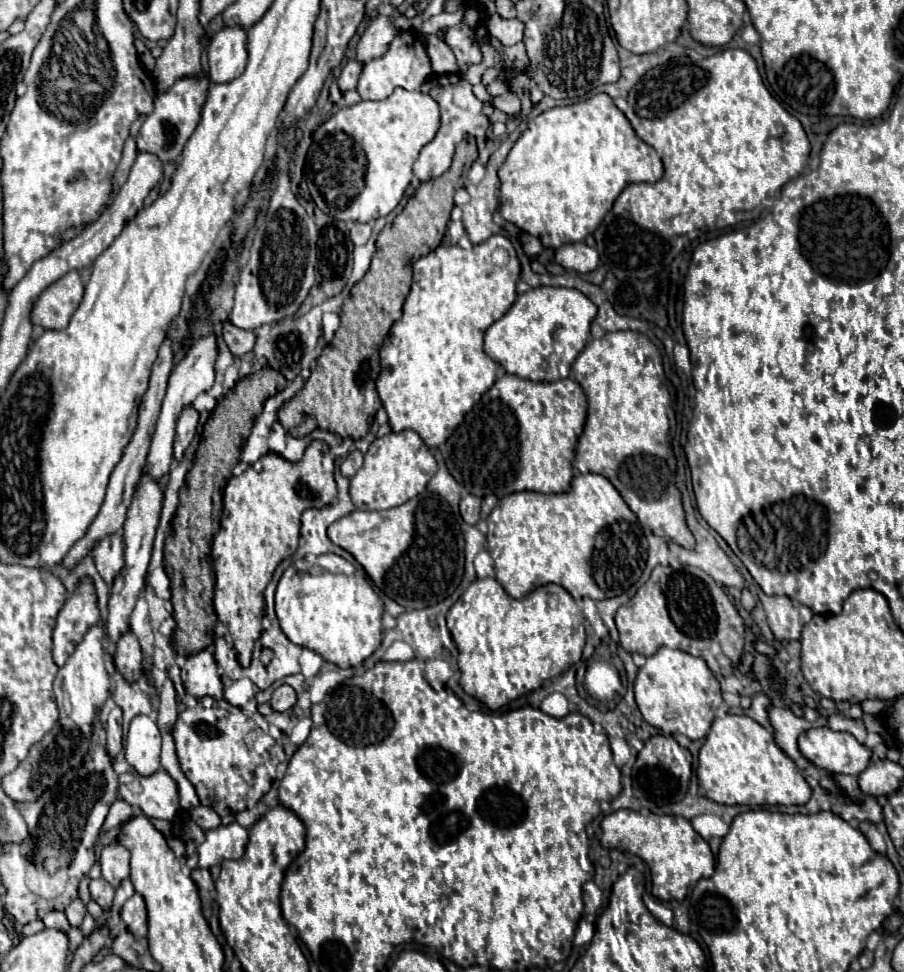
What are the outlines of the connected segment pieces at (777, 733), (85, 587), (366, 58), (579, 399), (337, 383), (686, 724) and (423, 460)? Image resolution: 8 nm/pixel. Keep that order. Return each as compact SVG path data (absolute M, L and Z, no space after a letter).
M770 705L768 707L768 719L770 719L770 725L774 729L774 741L776 741L776 745L798 765L798 769L806 771L808 767L814 767L812 763L808 763L808 759L804 759L804 755L800 755L798 737L804 731L812 729L812 727L826 726L827 717L820 716L816 721L810 723L804 717L794 715L784 705Z
M84 577L76 585L76 591L66 599L64 607L56 617L54 635L52 635L54 641L52 659L58 667L66 663L76 643L80 643L88 627L98 623L98 619L100 619L100 609L96 607L96 587L92 579Z
M378 15L376 19L372 19L356 45L356 61L364 65L364 63L370 63L372 59L378 59L380 55L384 55L384 51L388 51L388 43L394 39L394 35L396 35L396 29L388 21L388 17Z
M506 373L482 395L446 441L446 467L476 497L504 497L516 491L570 491L576 443L586 423L586 411L586 395L574 379L534 383Z
M469 136L467 140L468 143L464 141L456 147L456 155L452 159L454 167L438 179L420 183L416 193L408 199L406 209L378 235L376 255L368 273L352 287L350 297L342 305L340 329L323 349L316 369L310 373L300 393L286 401L278 411L278 421L292 437L304 437L314 429L332 431L342 439L354 441L366 437L370 419L382 407L376 391L376 377L380 373L378 349L392 323L400 319L402 305L412 283L412 275L404 275L402 271L402 253L408 261L414 261L420 257L420 247L440 245L454 207L454 191L462 187L462 173L468 173L470 165L478 157L475 138Z
M660 647L652 657L646 659L646 665L640 667L634 695L642 717L664 735L686 735L688 739L702 739L710 731L710 725L722 705L720 685L706 661L692 657L680 649Z
M400 431L378 437L364 455L364 465L350 479L352 503L362 511L386 511L398 507L420 495L436 469L438 467L432 451L424 445L416 431Z

